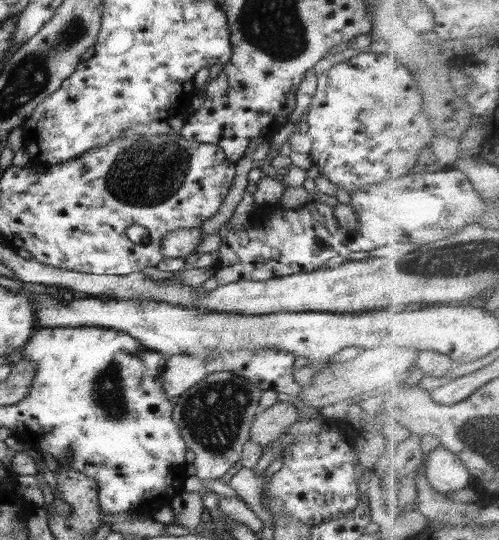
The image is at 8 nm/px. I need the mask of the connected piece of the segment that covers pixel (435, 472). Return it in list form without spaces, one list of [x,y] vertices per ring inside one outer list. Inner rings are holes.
[[[443,444],[429,456],[427,474],[431,484],[442,493],[457,492],[475,485],[462,458]]]

